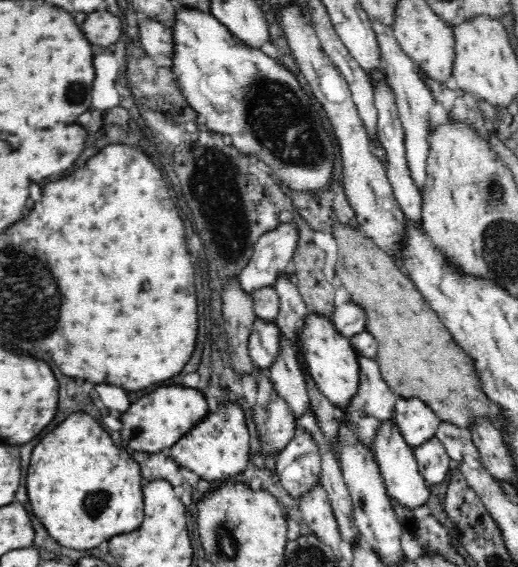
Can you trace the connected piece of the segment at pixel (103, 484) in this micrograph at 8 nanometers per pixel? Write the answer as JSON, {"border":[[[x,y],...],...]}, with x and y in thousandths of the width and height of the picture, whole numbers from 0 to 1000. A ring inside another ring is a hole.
{"border":[[[149,727],[118,744],[98,765],[91,765],[75,787],[68,787],[56,836],[52,864],[68,910],[83,921],[91,938],[129,966],[172,970],[187,966],[195,956],[218,945],[264,935],[276,921],[276,868],[272,868],[272,827],[241,794],[234,794],[214,769],[195,755],[195,748],[172,730]]]}

